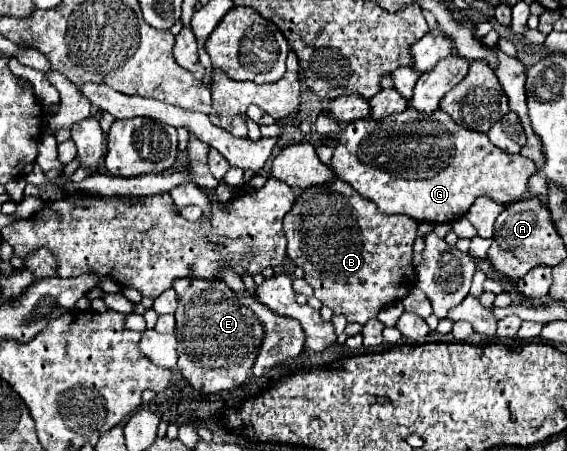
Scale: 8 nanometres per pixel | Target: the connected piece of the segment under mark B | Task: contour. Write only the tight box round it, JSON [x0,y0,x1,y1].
[284,179,418,325]

